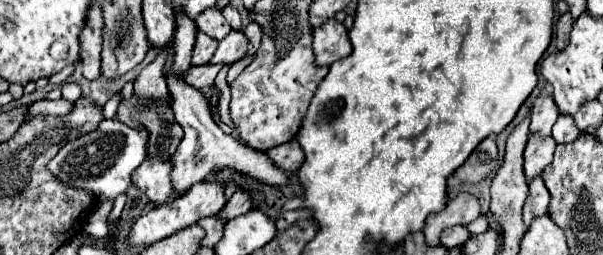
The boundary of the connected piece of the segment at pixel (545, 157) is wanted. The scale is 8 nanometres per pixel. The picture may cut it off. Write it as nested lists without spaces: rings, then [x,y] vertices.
[[[536,133],[530,135],[528,145],[524,149],[524,173],[526,173],[526,181],[532,181],[532,177],[542,175],[546,165],[552,163],[554,149],[556,149],[556,143],[552,141],[552,137],[542,139]]]

